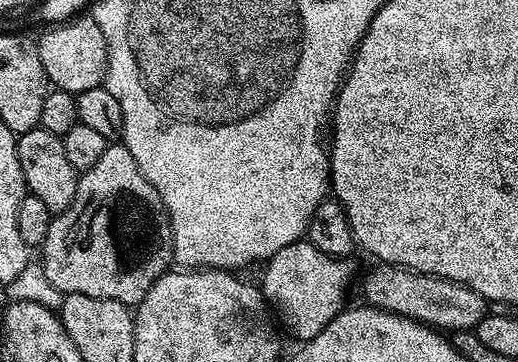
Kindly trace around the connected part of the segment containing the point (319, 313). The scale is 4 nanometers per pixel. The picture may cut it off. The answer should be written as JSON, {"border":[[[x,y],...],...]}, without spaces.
{"border":[[[302,239],[283,247],[283,251],[264,262],[265,274],[259,280],[259,288],[276,320],[280,324],[282,321],[298,337],[298,342],[304,343],[319,335],[319,331],[346,308],[345,296],[353,281],[353,263],[344,257],[323,255],[319,247]]]}

